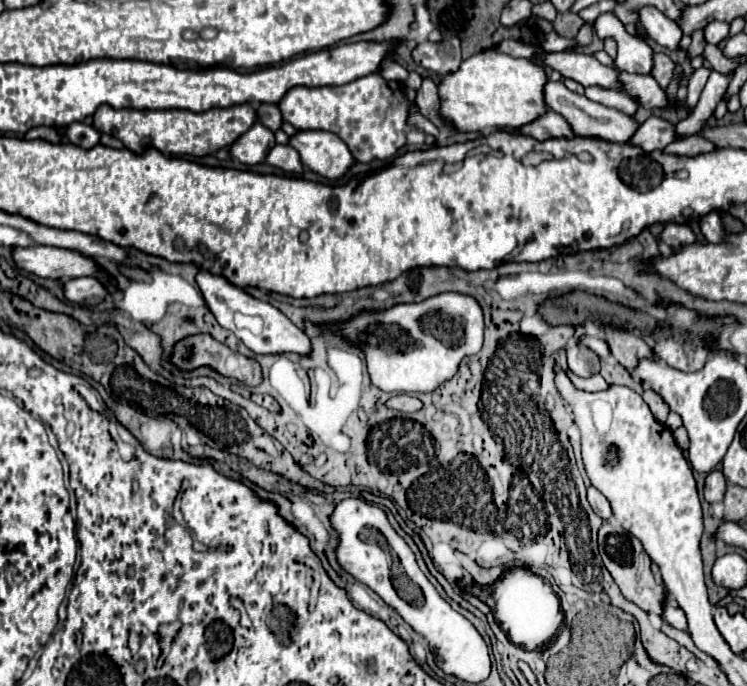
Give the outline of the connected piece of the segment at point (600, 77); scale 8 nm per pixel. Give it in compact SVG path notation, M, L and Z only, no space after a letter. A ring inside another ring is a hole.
M536 51L536 57L544 57L544 65L556 69L564 79L574 79L584 87L602 87L624 93L624 85L614 67L602 65L594 55L586 53L544 53Z

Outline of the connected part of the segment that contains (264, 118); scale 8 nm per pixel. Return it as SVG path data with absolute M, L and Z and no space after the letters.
M260 105L258 107L258 119L260 119L262 125L266 125L272 131L282 129L282 121L284 121L282 113L276 105Z

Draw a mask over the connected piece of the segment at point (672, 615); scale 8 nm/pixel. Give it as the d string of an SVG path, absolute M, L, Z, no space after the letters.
M664 603L662 605L662 619L666 621L666 623L670 623L672 627L676 627L676 629L686 629L686 615L682 613L682 609L678 607L678 605L668 605L668 603Z

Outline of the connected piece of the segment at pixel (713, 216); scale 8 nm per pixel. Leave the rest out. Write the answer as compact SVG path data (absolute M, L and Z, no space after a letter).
M710 213L706 221L702 221L702 233L708 239L708 243L722 243L726 237L726 229L722 225L722 217L718 213Z

